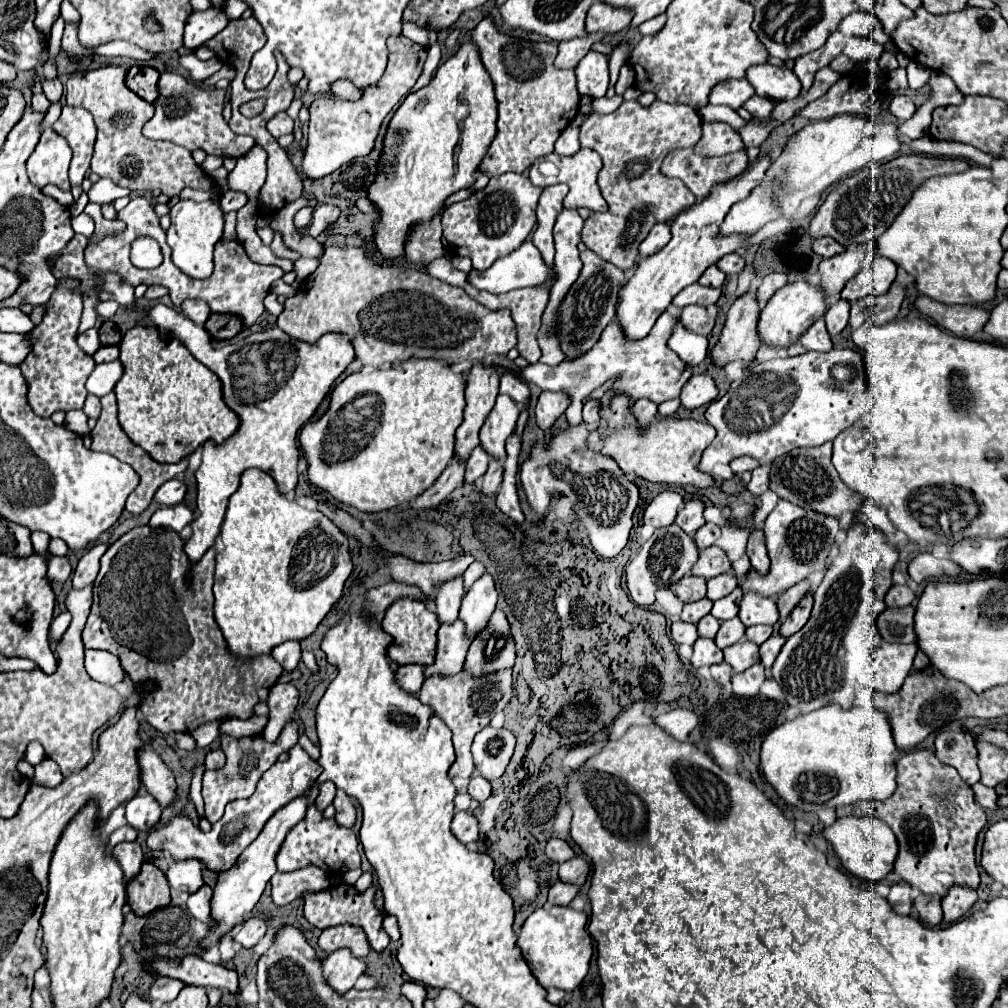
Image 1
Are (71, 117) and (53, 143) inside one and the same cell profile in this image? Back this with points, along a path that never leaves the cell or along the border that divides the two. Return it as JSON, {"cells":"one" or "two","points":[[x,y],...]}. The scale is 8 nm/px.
{"cells":"two","points":[[53,128],[56,129],[56,132],[60,133],[68,141],[69,147],[72,149],[73,152],[73,156],[69,167],[69,181],[71,187]]}

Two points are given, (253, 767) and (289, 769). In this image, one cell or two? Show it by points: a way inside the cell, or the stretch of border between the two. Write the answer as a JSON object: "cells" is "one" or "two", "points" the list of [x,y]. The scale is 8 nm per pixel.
{"cells":"two","points":[[224,813],[226,806],[230,802],[237,799],[250,798],[254,794],[257,783],[264,775],[264,772],[269,770],[278,761]]}

